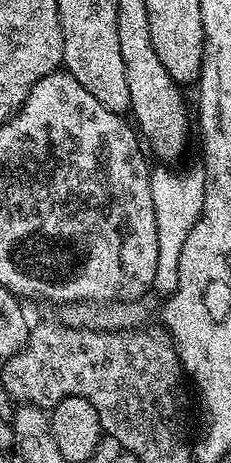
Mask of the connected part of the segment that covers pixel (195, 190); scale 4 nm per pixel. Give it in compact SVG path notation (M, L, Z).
M160 164L151 171L150 192L154 200L154 216L158 228L158 268L154 272L152 290L161 296L172 294L178 284L178 256L182 252L182 244L186 244L186 236L190 236L190 228L200 218L204 207L204 171L184 170L175 174L175 169Z

